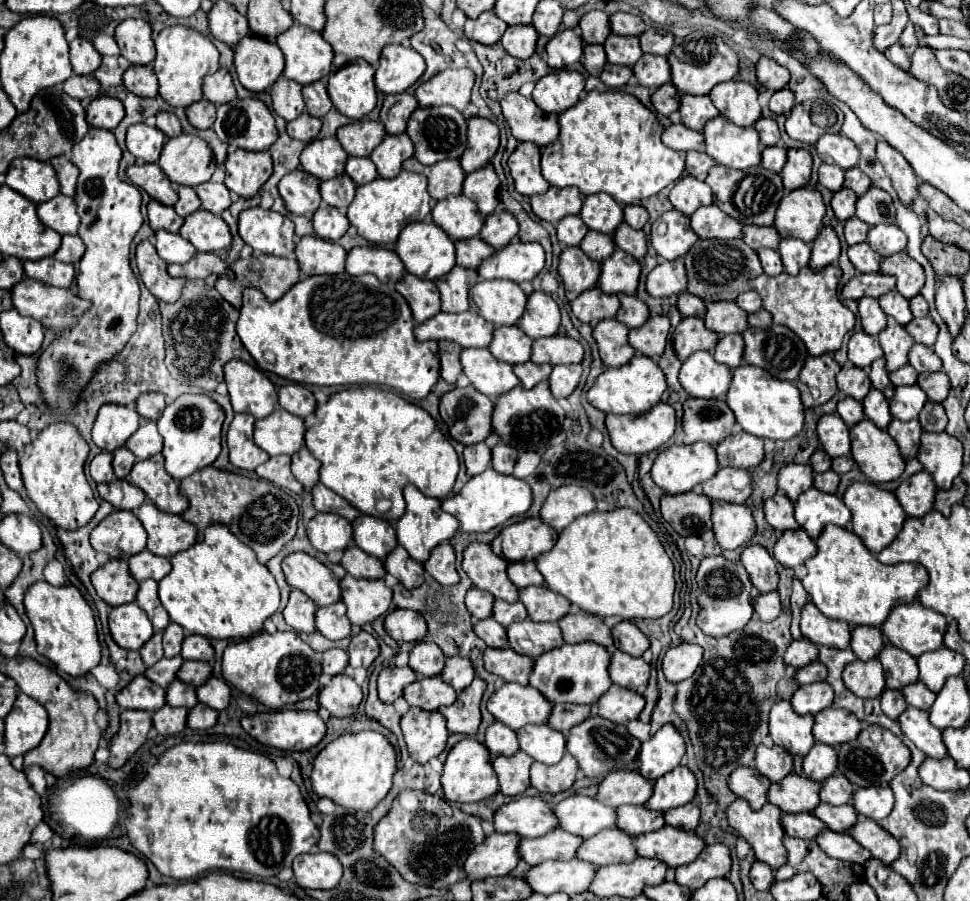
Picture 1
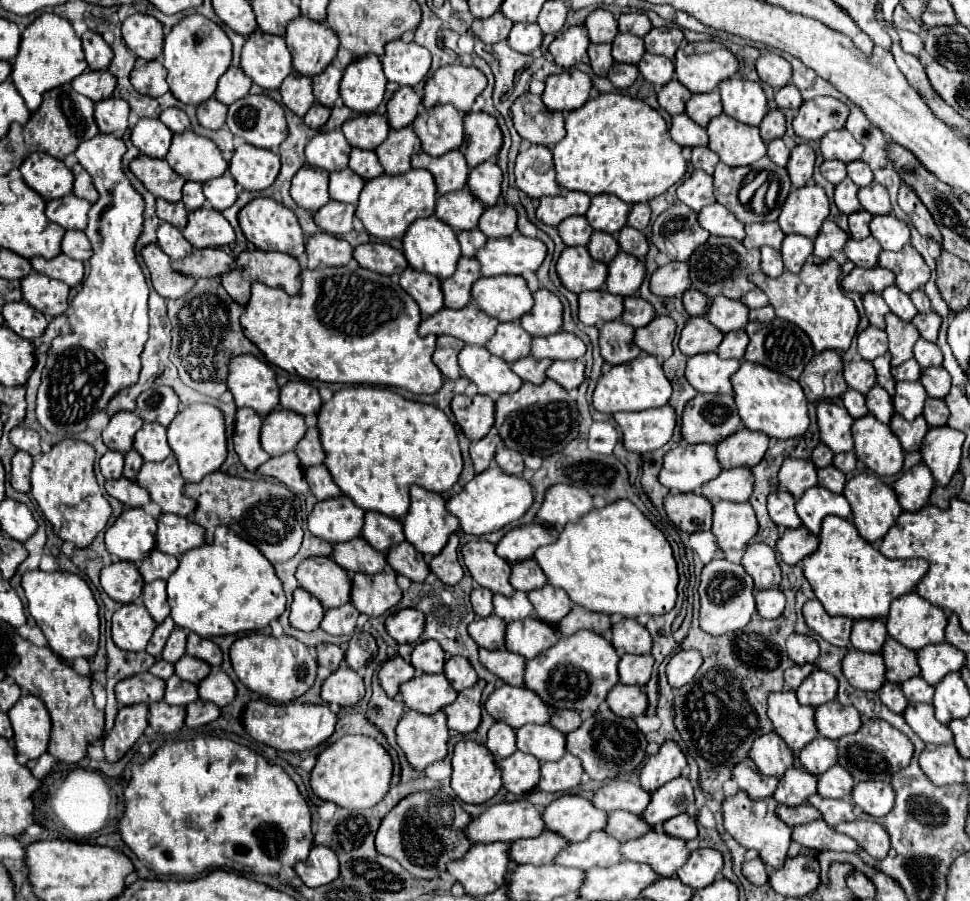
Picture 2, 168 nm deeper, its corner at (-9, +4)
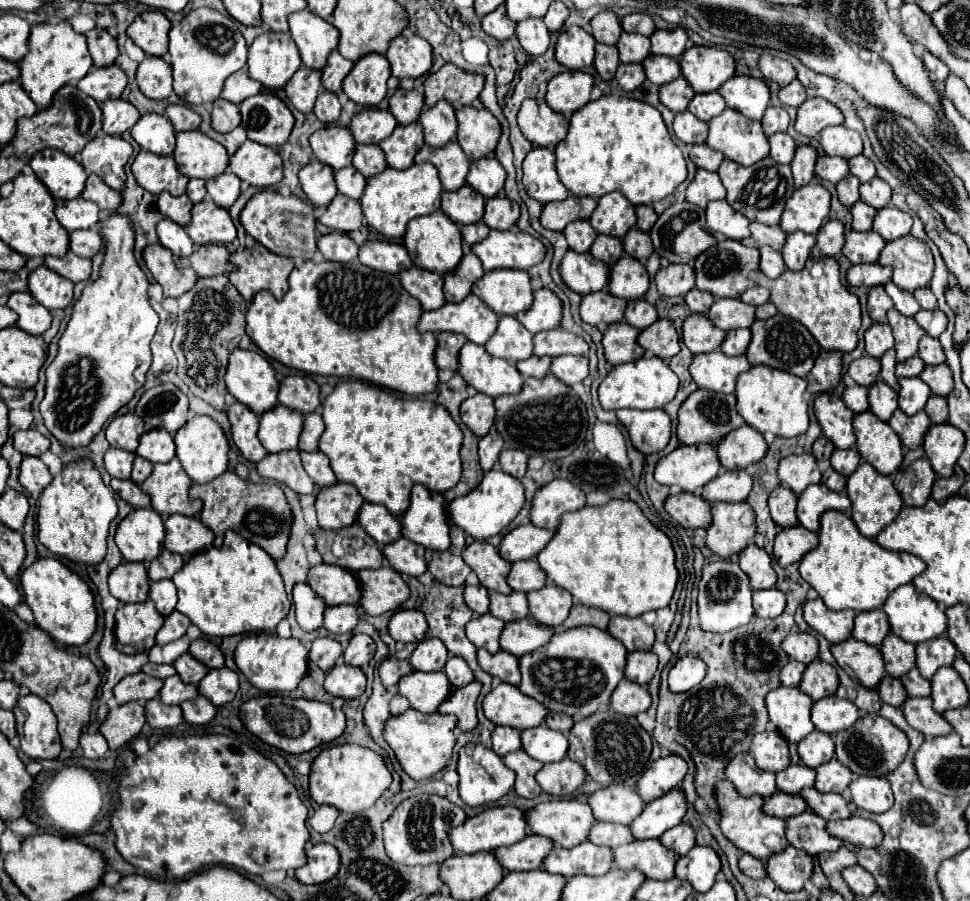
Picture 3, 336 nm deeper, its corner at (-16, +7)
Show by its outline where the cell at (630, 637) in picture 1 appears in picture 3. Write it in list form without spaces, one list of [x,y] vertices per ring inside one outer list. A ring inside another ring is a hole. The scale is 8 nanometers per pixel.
[[[612,617],[608,633],[620,639],[628,651],[650,651],[654,645],[654,629],[642,617]]]

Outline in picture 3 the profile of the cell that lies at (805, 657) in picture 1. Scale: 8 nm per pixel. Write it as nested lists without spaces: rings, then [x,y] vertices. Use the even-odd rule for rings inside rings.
[[[792,633],[784,639],[784,651],[790,659],[808,665],[818,657],[818,641],[810,633]]]

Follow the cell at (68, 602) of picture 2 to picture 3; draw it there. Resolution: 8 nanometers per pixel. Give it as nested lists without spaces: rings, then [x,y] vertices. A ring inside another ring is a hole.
[[[54,557],[38,559],[30,567],[24,569],[20,577],[26,605],[32,609],[36,623],[42,631],[46,631],[52,639],[64,645],[84,645],[96,633],[98,613],[94,607],[94,595],[90,587],[82,581],[80,575],[70,571]]]

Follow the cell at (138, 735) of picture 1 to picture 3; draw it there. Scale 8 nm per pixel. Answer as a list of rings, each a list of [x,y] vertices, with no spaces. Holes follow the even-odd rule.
[[[130,701],[108,713],[106,721],[100,727],[100,733],[106,737],[108,747],[116,751],[124,747],[130,739],[140,735],[144,723],[146,723],[146,709],[140,703]]]

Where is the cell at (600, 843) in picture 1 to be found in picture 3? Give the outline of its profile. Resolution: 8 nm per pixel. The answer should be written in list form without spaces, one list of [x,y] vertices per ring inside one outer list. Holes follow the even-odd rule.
[[[584,841],[572,849],[554,847],[550,855],[544,859],[544,869],[548,873],[560,873],[566,877],[580,873],[604,875],[610,871],[612,863],[612,849]]]

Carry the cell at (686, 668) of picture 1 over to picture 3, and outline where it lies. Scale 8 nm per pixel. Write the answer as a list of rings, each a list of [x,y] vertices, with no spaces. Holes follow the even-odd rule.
[[[694,655],[680,657],[668,675],[670,691],[684,693],[684,691],[692,689],[694,685],[698,685],[704,679],[704,675],[706,675],[706,663],[702,659],[694,657]]]

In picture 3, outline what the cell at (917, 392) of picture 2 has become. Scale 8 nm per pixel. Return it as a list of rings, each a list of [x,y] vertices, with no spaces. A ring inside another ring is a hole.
[[[904,377],[900,379],[900,393],[898,393],[898,405],[906,415],[916,415],[924,409],[928,397],[932,395],[930,387],[920,377]]]

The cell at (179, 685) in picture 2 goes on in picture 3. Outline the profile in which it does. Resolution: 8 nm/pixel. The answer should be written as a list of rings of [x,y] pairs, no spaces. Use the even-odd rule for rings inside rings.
[[[178,675],[164,679],[164,687],[160,691],[160,701],[166,705],[180,705],[182,701],[196,699],[198,687],[192,683],[184,683]]]

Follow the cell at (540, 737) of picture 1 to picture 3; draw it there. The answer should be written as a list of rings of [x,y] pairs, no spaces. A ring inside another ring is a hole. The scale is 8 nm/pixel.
[[[546,723],[524,731],[524,751],[542,761],[560,761],[568,753],[568,739],[564,733],[550,729]]]

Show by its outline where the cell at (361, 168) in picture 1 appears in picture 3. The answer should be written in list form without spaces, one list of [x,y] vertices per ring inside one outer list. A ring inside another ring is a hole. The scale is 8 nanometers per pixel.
[[[356,145],[354,149],[354,159],[352,159],[352,165],[366,177],[374,177],[378,173],[382,173],[388,163],[384,159],[384,153],[378,145]]]

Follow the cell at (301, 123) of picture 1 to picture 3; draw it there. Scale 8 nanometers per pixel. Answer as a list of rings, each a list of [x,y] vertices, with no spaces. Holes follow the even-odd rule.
[[[322,91],[318,95],[318,101],[316,101],[316,107],[314,107],[314,113],[316,117],[322,121],[322,123],[334,123],[338,117],[340,117],[340,101],[336,95],[328,93],[328,91]]]

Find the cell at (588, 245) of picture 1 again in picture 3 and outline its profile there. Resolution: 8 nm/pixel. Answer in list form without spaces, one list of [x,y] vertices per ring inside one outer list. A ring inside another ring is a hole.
[[[598,235],[596,241],[594,241],[594,245],[592,245],[592,249],[590,249],[590,253],[592,253],[596,259],[608,263],[608,265],[614,265],[616,259],[622,257],[624,247],[622,247],[622,241],[620,241],[618,237]]]

